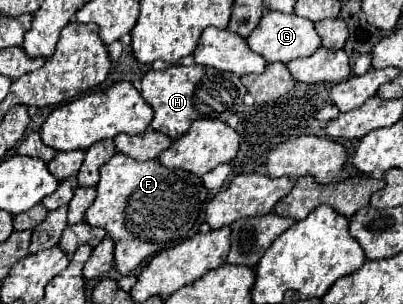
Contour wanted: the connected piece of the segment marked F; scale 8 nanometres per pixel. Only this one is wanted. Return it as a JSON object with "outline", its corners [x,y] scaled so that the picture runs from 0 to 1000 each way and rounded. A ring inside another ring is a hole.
{"outline":[[[290,500],[251,546],[246,572],[241,651],[216,684],[211,730],[261,750],[280,783],[285,875],[300,901],[320,901],[370,842],[454,796],[519,664],[519,625],[494,579],[439,553],[409,553],[390,526],[340,533]]]}

